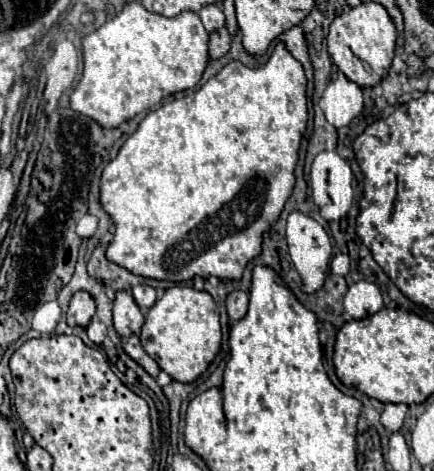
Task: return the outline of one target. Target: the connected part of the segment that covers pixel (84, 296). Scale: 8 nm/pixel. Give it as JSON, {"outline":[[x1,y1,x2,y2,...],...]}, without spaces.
{"outline":[[75,292,67,310,69,326,87,326,95,316,95,300,87,292]]}

